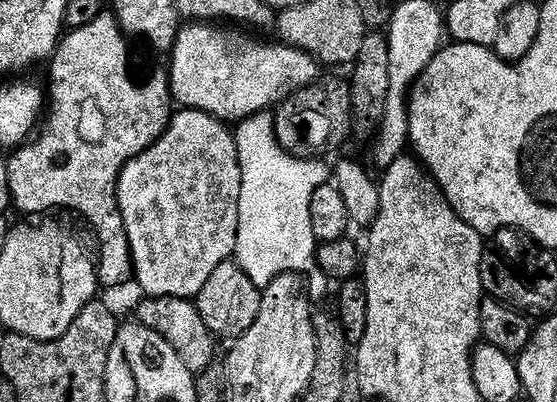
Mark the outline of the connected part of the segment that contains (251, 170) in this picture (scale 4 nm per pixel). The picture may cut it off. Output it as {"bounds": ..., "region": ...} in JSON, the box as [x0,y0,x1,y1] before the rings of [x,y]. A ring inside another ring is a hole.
{"bounds":[233,112,332,293],"region":[[[258,112],[233,129],[240,158],[240,230],[234,256],[244,274],[248,274],[258,288],[265,290],[277,276],[293,272],[295,276],[304,278],[311,293],[322,292],[328,285],[328,277],[318,268],[316,253],[319,242],[312,234],[310,206],[312,194],[331,179],[332,172],[328,164],[326,168],[325,159],[302,159],[282,149],[274,133],[274,121],[275,117],[270,112]]]}

